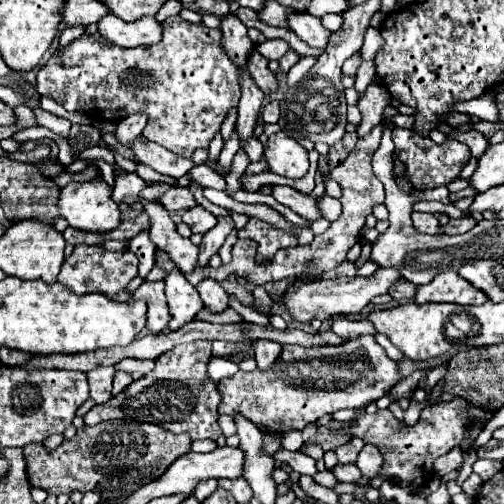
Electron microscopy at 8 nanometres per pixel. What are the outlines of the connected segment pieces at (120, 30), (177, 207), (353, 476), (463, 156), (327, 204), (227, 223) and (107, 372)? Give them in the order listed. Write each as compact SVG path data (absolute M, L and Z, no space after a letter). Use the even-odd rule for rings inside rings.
M110 13L98 21L98 33L110 43L118 43L118 47L138 47L158 43L162 29L154 17L126 23Z
M174 187L168 193L164 193L160 197L160 203L168 209L168 211L188 211L192 207L198 207L198 201L194 199L194 195L190 193L190 189L186 187Z
M338 463L334 467L334 475L338 477L338 481L346 481L346 483L356 483L362 477L360 469L354 463L348 463L348 465L340 465Z
M396 127L392 131L392 141L396 145L396 155L398 159L406 165L406 175L408 175L408 181L412 183L412 187L416 191L424 191L424 189L434 189L434 187L440 187L440 185L448 185L452 183L454 179L460 177L466 161L470 159L470 149L456 141L456 139L450 139L446 141L444 145L436 145L430 137L422 139L420 135L414 135L410 129L400 129Z
M330 195L318 197L318 209L320 209L322 217L328 219L328 221L336 221L340 217L340 213L342 213L340 201L334 199L334 197L330 197Z
M220 215L216 227L212 227L212 229L204 235L204 239L202 239L200 257L198 257L198 265L200 265L200 267L206 267L206 265L208 265L210 257L212 257L214 253L218 253L218 249L222 247L224 239L230 235L232 229L234 229L232 217L230 217L230 215Z
M96 367L96 369L92 369L88 373L90 399L94 399L96 403L106 403L110 399L114 373L116 373L114 367Z

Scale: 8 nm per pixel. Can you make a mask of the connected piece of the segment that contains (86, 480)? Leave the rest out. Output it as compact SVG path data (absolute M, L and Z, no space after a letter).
M114 419L94 427L84 425L78 429L76 437L64 441L54 451L46 451L44 445L30 443L24 447L24 459L28 481L34 487L42 487L54 495L70 493L74 489L82 493L94 491L102 499L110 499L130 495L158 479L174 459L190 451L190 445L192 439L188 433L174 435L152 423Z

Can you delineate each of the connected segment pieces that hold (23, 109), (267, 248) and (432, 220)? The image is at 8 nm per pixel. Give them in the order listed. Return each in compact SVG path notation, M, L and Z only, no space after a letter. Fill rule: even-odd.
M18 105L14 111L16 111L16 115L18 115L18 123L22 123L22 129L36 125L36 119L34 119L34 113L32 113L30 107Z
M260 221L260 237L250 237L258 243L258 261L266 261L266 259L272 259L272 255L278 251L278 249L284 249L284 247L294 247L298 245L296 237L290 235L290 233L284 233L264 221Z
M413 212L412 222L420 233L436 235L439 232L439 221L433 214Z

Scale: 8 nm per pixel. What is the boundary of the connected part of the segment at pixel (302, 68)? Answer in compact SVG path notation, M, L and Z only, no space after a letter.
M302 57L287 73L287 84L289 86L294 86L300 83L314 63L316 63L314 57Z

